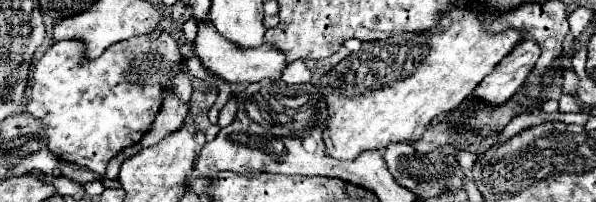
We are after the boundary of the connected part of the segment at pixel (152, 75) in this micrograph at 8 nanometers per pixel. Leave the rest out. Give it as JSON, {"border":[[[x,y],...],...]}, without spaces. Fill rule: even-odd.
{"border":[[[162,31],[158,37],[152,33],[136,35],[134,39],[126,39],[122,43],[114,43],[108,47],[98,59],[86,59],[86,47],[78,43],[78,39],[66,39],[62,43],[54,43],[36,63],[34,67],[34,85],[30,87],[30,99],[26,111],[44,121],[48,147],[58,157],[84,165],[92,169],[100,181],[104,179],[106,165],[112,157],[116,157],[122,149],[136,145],[144,133],[154,123],[166,95],[172,93],[182,103],[190,103],[192,99],[192,75],[184,65],[184,57],[180,53],[180,45],[172,39],[168,31]],[[178,67],[178,73],[172,75],[172,69]]]}

